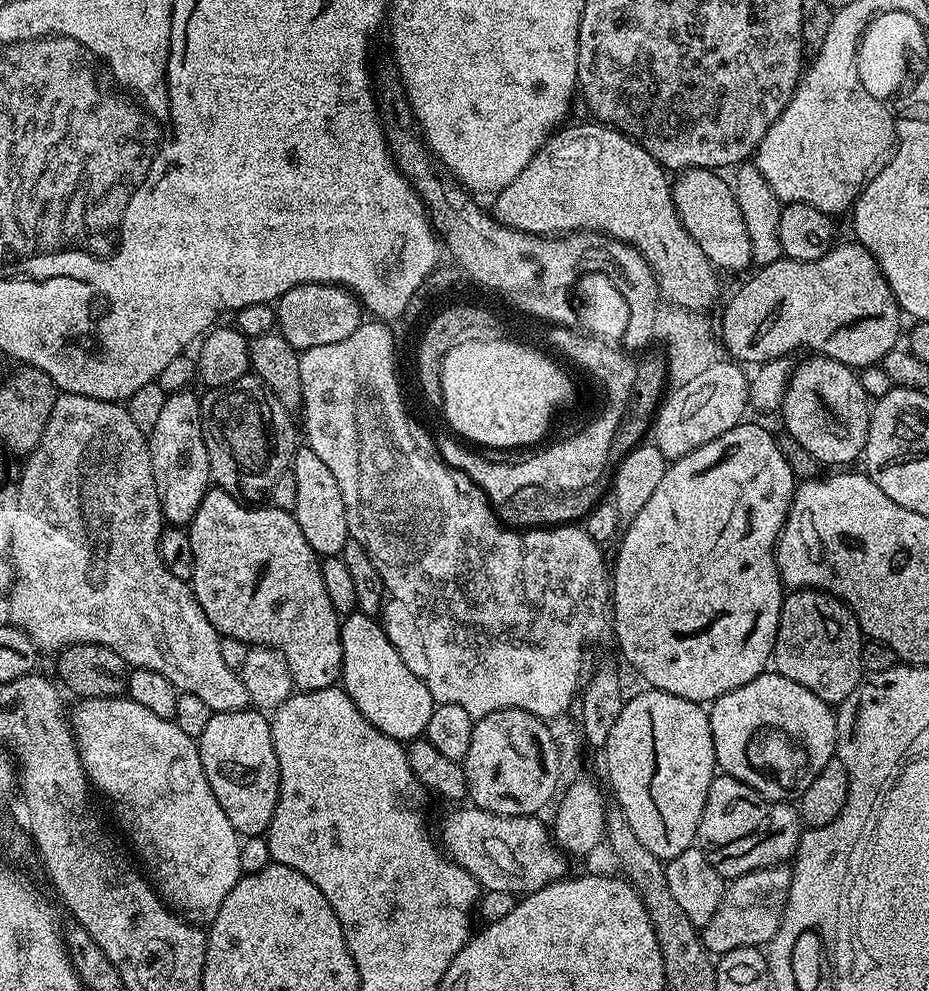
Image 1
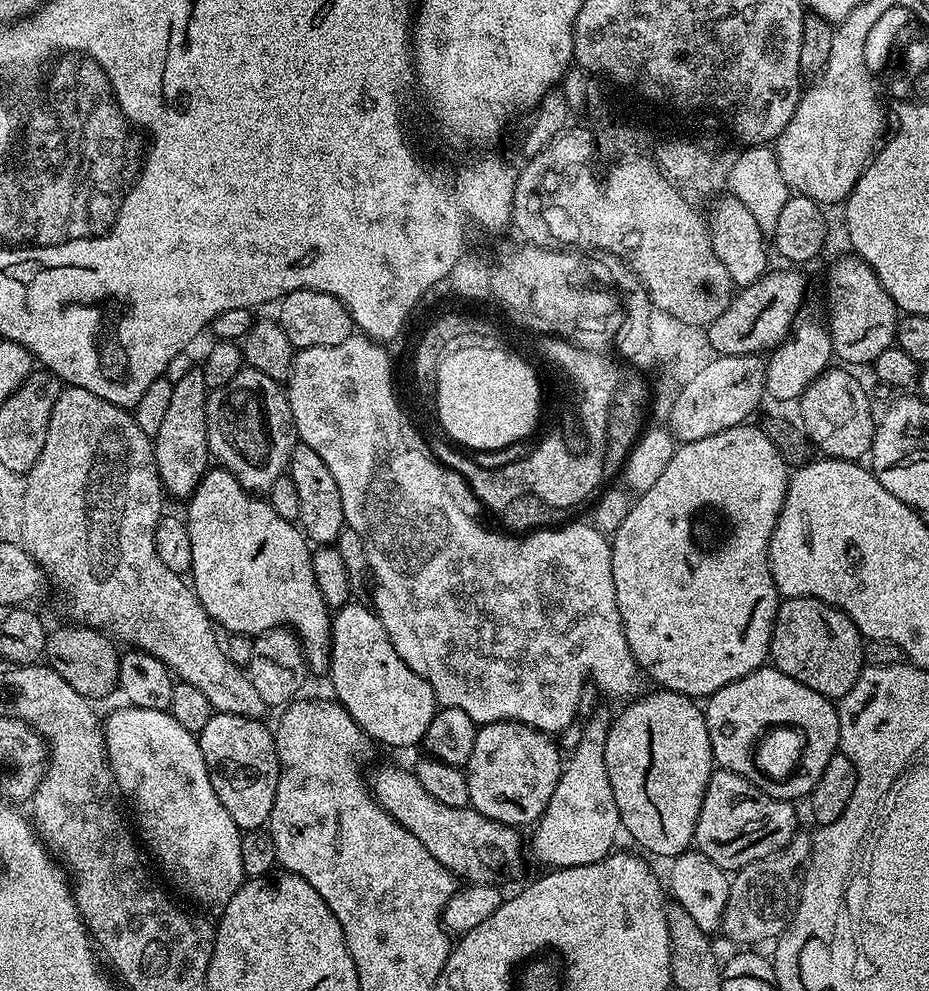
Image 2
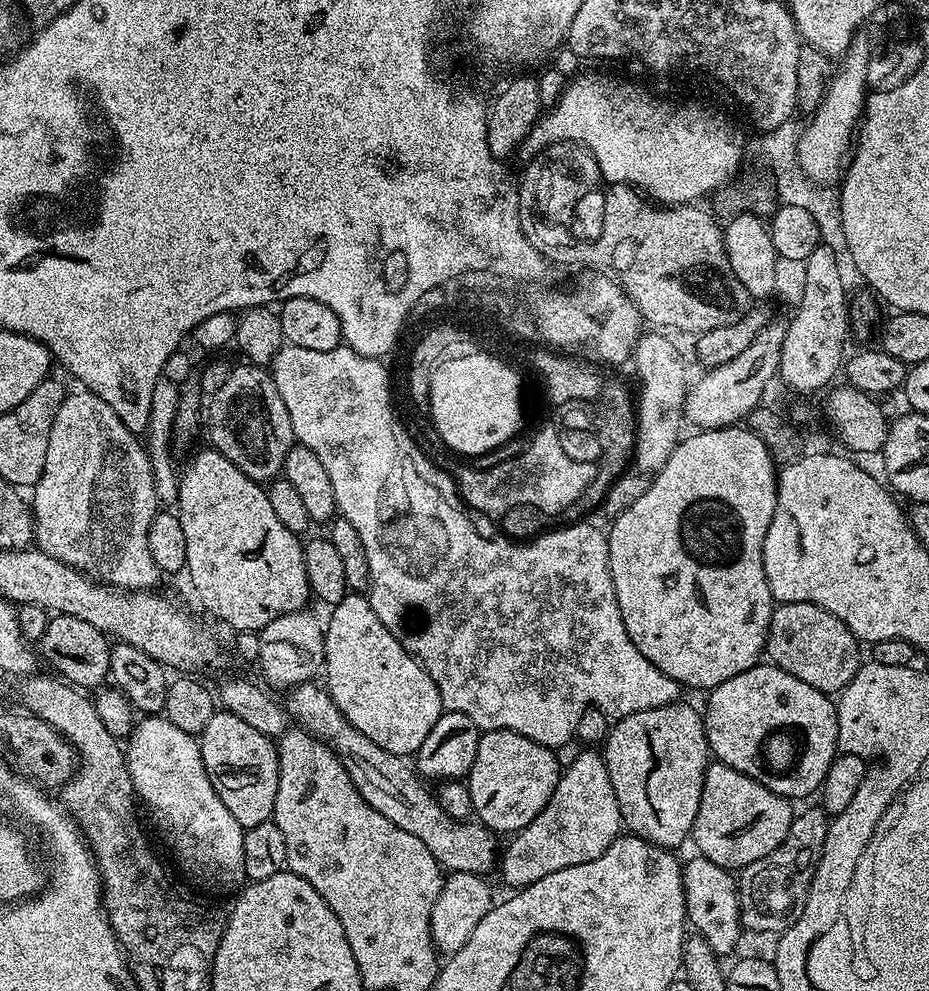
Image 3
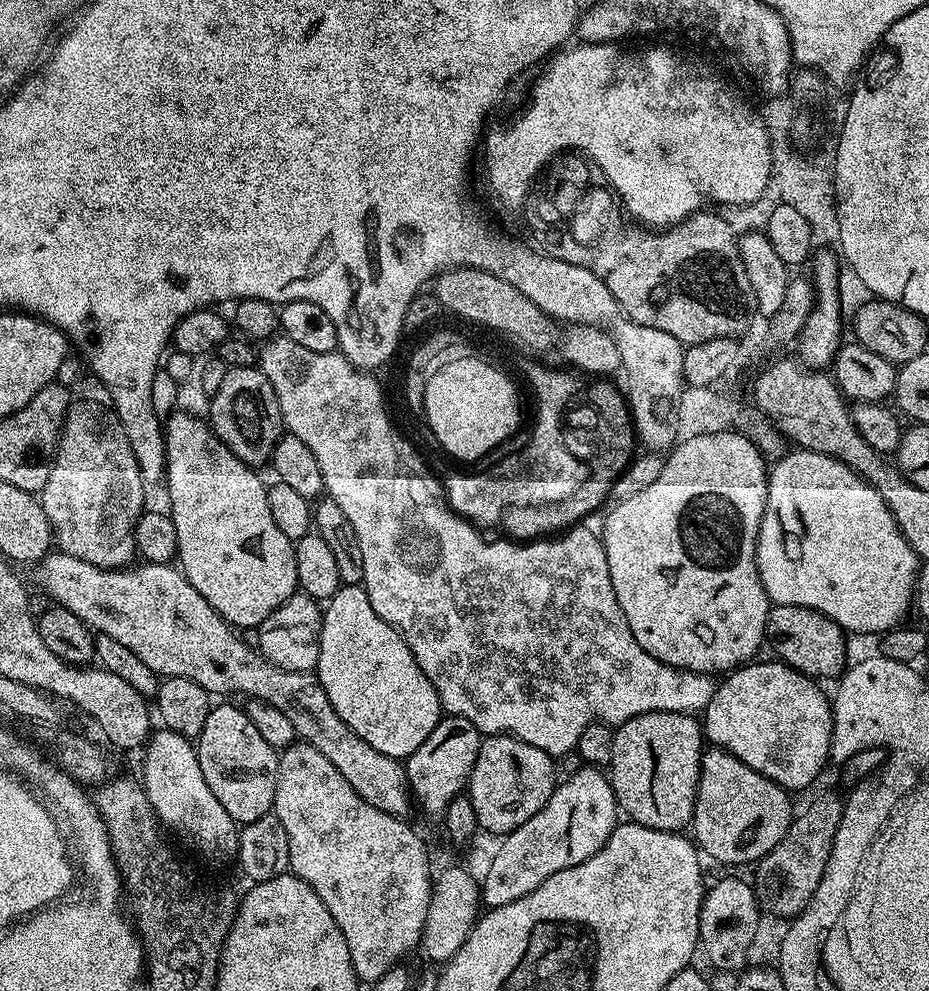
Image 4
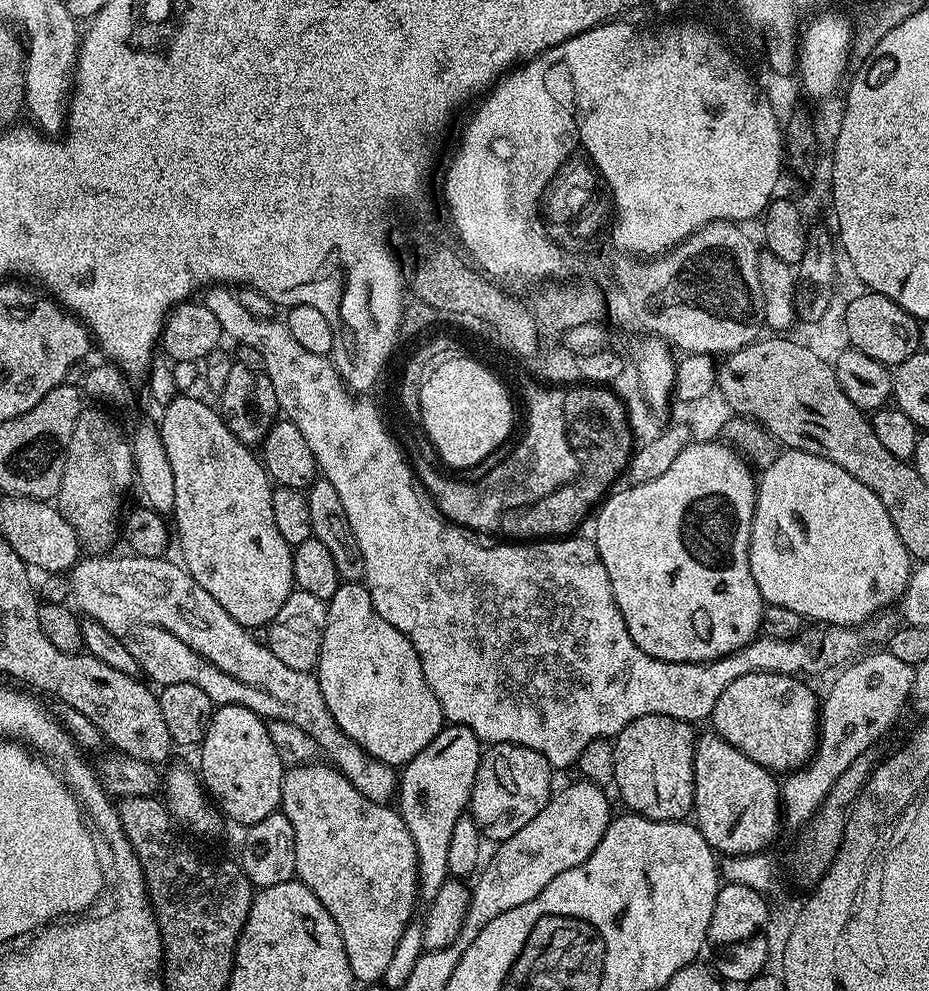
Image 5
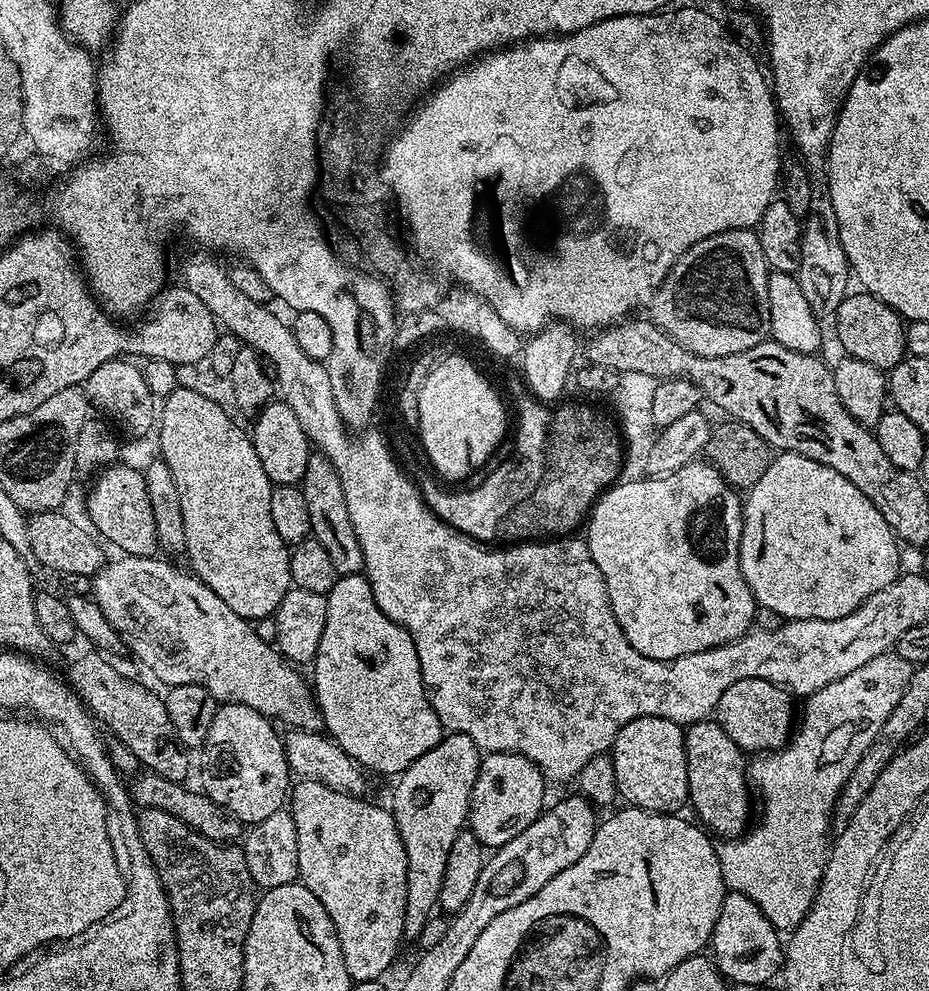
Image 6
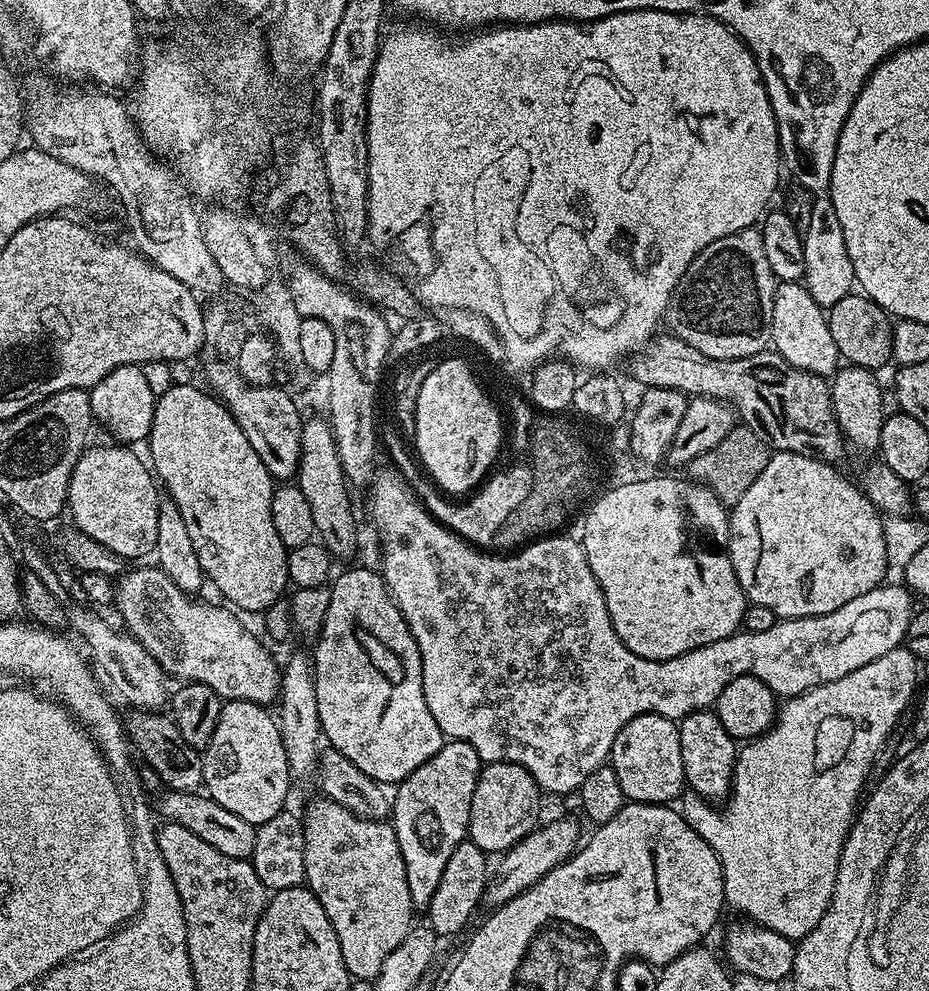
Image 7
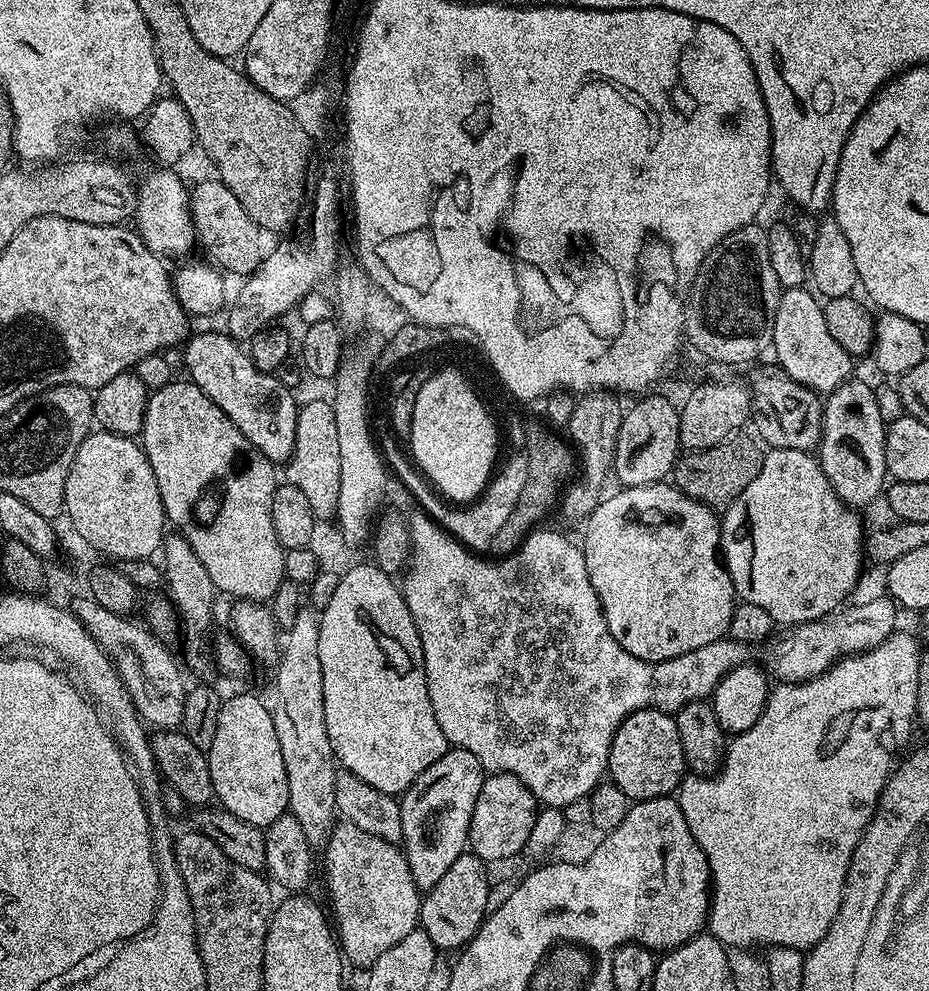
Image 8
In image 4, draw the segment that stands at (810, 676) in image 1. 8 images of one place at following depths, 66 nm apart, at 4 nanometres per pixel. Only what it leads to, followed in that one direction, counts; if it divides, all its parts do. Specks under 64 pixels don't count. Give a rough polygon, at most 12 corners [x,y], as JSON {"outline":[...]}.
{"outline":[[813,608],[768,609],[775,659],[804,676],[845,671],[846,633]]}

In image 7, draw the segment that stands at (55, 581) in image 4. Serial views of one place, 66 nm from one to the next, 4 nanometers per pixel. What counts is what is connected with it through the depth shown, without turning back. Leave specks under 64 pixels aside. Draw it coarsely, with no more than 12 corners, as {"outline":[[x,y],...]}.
{"outline":[[158,566],[115,581],[169,677],[268,706],[281,665],[235,611]]}

